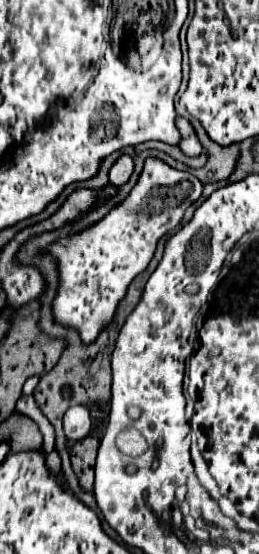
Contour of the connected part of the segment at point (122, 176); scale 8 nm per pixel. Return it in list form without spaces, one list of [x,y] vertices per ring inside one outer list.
[[[121,154],[109,170],[109,182],[115,184],[115,186],[125,184],[129,180],[131,172],[133,172],[133,158],[129,154]]]

